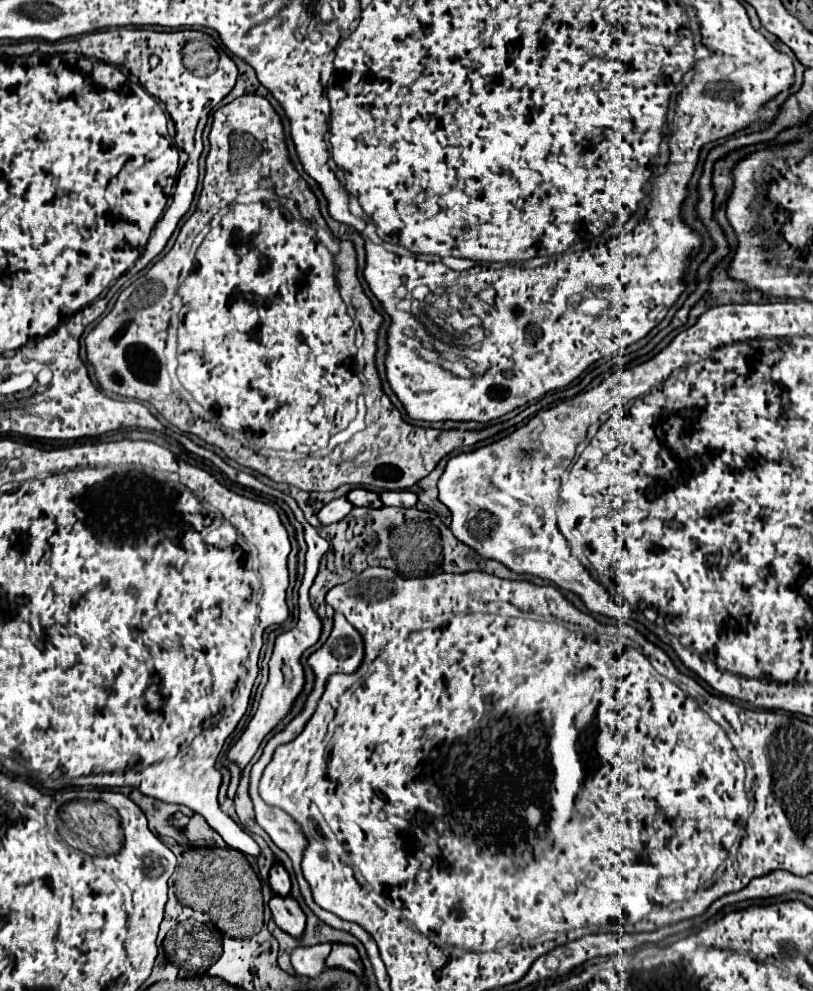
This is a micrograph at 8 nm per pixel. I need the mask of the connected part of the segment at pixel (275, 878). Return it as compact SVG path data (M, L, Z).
M275 861L271 865L269 871L269 885L277 895L287 895L291 891L291 881L289 881L289 873L285 871L285 867L281 865L281 861Z

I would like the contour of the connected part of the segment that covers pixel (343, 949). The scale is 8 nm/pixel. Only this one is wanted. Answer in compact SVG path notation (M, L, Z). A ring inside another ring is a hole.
M331 943L331 953L327 955L325 961L329 967L341 967L341 969L349 969L355 975L361 975L363 965L359 959L359 953L353 945L349 943Z

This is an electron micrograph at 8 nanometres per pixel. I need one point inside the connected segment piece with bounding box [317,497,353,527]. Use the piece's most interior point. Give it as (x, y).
(338, 508)

